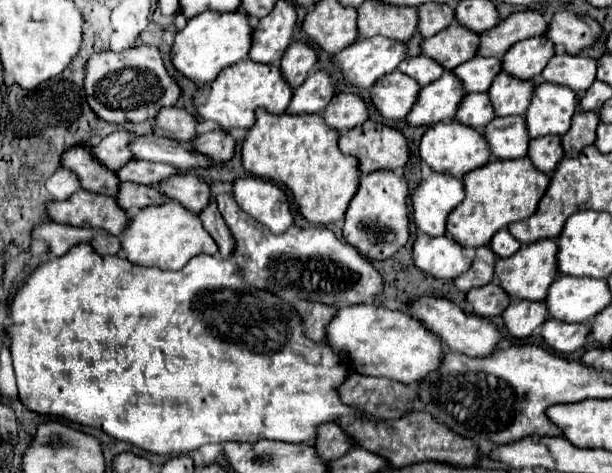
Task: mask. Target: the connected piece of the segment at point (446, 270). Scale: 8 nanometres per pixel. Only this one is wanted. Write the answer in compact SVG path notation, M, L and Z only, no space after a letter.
M418 234L412 246L412 262L424 274L452 280L464 274L472 260L470 254L464 252L452 238L430 238L426 234Z

